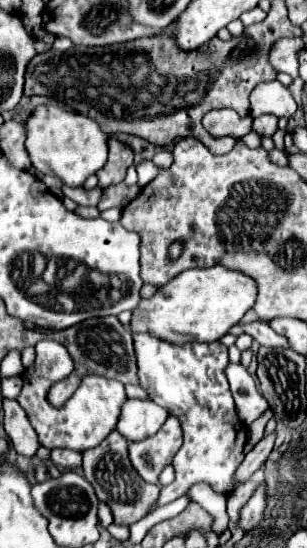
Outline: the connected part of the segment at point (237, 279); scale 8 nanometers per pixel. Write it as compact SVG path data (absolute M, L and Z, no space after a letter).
M221 265L209 269L189 269L185 273L179 273L165 287L161 287L151 299L141 301L141 305L133 313L129 327L133 335L147 331L157 339L171 343L175 343L177 339L199 339L201 343L213 343L219 341L225 333L229 333L233 325L241 321L241 317L253 307L255 295L257 287L253 279L225 269Z

